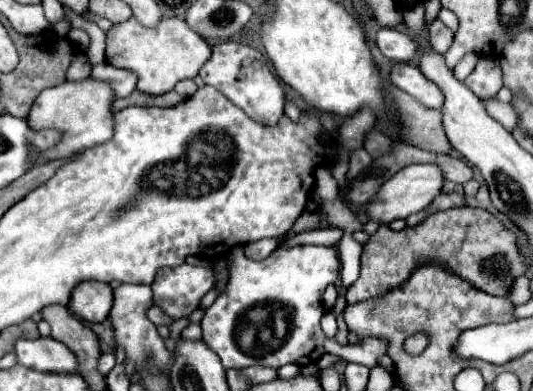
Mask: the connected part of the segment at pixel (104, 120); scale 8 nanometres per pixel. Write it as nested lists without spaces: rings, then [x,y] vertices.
[[[87,77],[83,81],[65,81],[57,87],[45,89],[35,99],[27,121],[33,129],[61,129],[63,139],[57,147],[49,149],[47,153],[41,153],[37,157],[37,163],[71,157],[77,151],[85,151],[93,145],[109,141],[113,137],[113,101],[113,89],[93,77]]]

